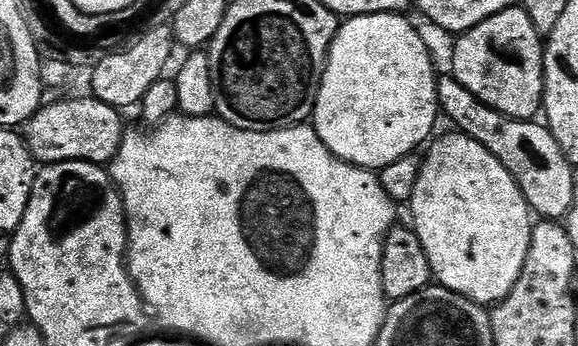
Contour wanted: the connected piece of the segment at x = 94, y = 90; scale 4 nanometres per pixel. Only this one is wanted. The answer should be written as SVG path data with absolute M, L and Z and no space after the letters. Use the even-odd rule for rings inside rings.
M153 25L150 30L135 43L131 44L127 49L111 53L105 57L100 56L94 68L90 70L91 89L90 92L101 103L109 103L114 109L127 111L127 108L138 106L139 100L145 95L145 91L149 91L149 87L153 87L153 83L164 80L167 69L167 63L175 48L174 33L170 26Z

